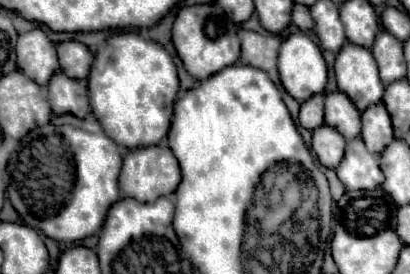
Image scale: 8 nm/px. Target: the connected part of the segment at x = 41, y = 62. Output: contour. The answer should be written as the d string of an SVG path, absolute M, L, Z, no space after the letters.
M39 27L19 35L17 65L29 79L33 79L41 87L45 87L51 75L59 71L55 45Z

